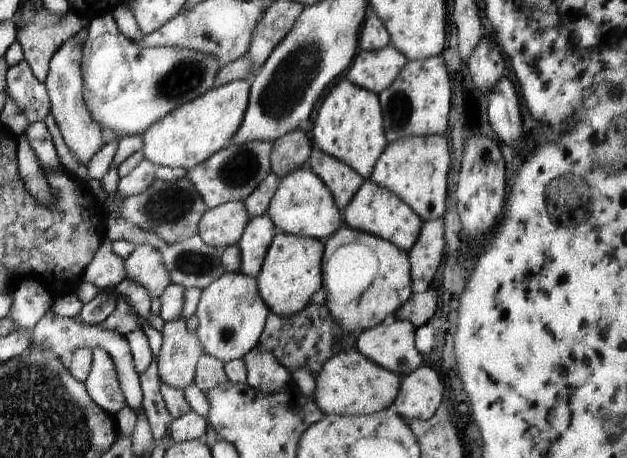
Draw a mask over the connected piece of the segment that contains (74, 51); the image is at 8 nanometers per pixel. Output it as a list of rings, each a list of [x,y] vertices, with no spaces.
[[[70,38],[64,42],[52,56],[48,68],[47,80],[43,86],[51,103],[51,113],[62,133],[63,142],[81,166],[88,167],[93,156],[104,146],[105,133],[103,129],[90,117],[83,102],[83,77],[81,74],[81,46],[77,39]]]

